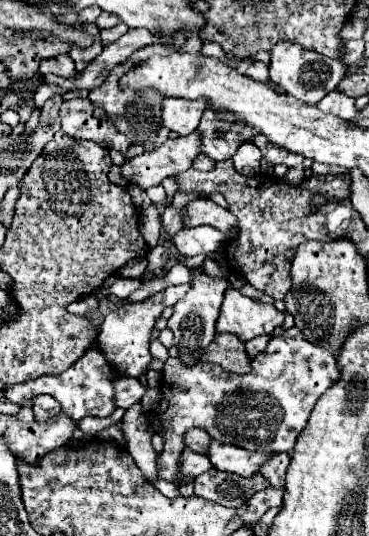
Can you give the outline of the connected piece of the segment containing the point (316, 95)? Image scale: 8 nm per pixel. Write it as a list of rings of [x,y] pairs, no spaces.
[[[278,41],[270,51],[270,79],[276,85],[280,85],[286,93],[310,105],[316,105],[322,99],[322,95],[336,89],[344,73],[346,73],[346,65],[338,63],[338,59],[330,59],[326,55],[320,55],[318,51],[304,49],[302,45],[292,41]]]

